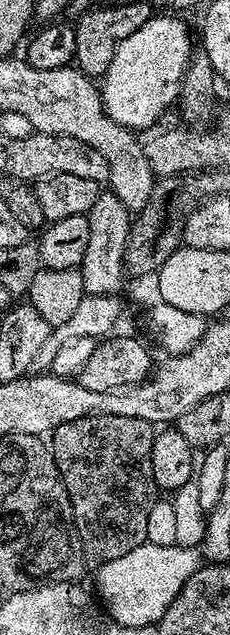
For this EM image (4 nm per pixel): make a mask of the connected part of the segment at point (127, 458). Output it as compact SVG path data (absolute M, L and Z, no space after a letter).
M85 416L84 418L76 418L76 422L64 422L60 426L56 426L52 435L48 440L48 447L54 454L54 461L58 467L58 472L62 475L64 486L70 495L72 502L72 521L74 529L78 531L78 541L82 544L82 554L86 557L87 565L99 566L106 562L110 562L114 558L123 557L128 550L133 550L136 546L140 546L146 542L148 534L148 513L152 510L156 497L159 495L159 488L152 478L152 442L154 441L155 425L149 424L147 420L140 418L128 418L127 416Z

